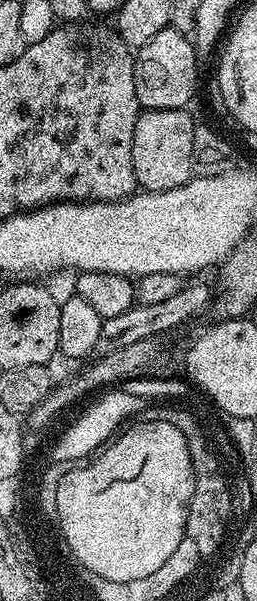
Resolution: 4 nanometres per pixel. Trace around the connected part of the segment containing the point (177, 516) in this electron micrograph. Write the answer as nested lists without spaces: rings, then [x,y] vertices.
[[[136,420],[123,432],[117,433],[91,461],[87,464],[73,465],[70,472],[66,472],[60,477],[60,483],[57,486],[57,520],[60,525],[60,536],[64,538],[73,556],[98,576],[102,576],[106,580],[142,580],[142,576],[150,576],[150,572],[162,568],[162,564],[166,564],[166,560],[170,560],[170,556],[174,554],[178,544],[181,543],[188,519],[190,496],[194,496],[194,472],[192,471],[186,436],[182,436],[180,429],[169,422]]]

